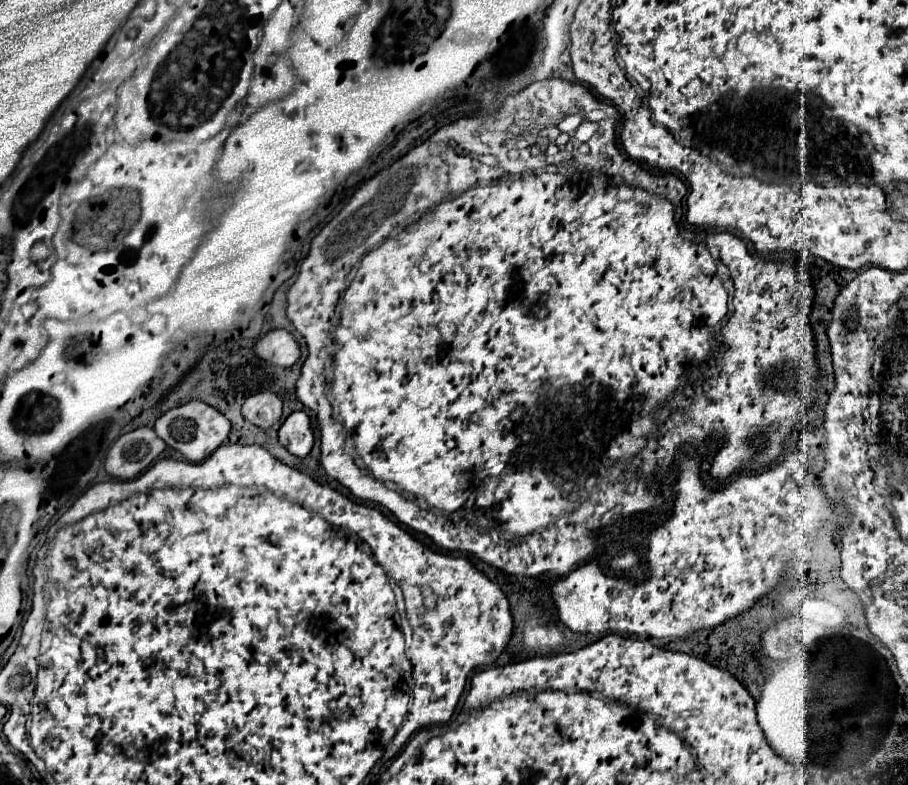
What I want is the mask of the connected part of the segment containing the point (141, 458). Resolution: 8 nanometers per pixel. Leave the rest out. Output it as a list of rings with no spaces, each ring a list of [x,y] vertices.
[[[139,427],[115,441],[105,459],[105,471],[115,479],[133,479],[147,471],[163,449],[165,441],[151,427]]]

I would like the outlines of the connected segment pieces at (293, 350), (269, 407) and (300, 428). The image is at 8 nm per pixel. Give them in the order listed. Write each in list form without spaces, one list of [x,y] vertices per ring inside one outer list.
[[[285,329],[269,331],[265,337],[261,337],[257,341],[257,345],[253,349],[261,359],[265,359],[273,365],[279,365],[279,367],[293,367],[301,359],[299,343]]]
[[[275,393],[251,395],[243,405],[243,417],[253,425],[267,429],[275,425],[283,415],[283,401]]]
[[[305,411],[291,413],[279,429],[279,441],[289,453],[297,457],[307,457],[315,443],[311,417]]]

